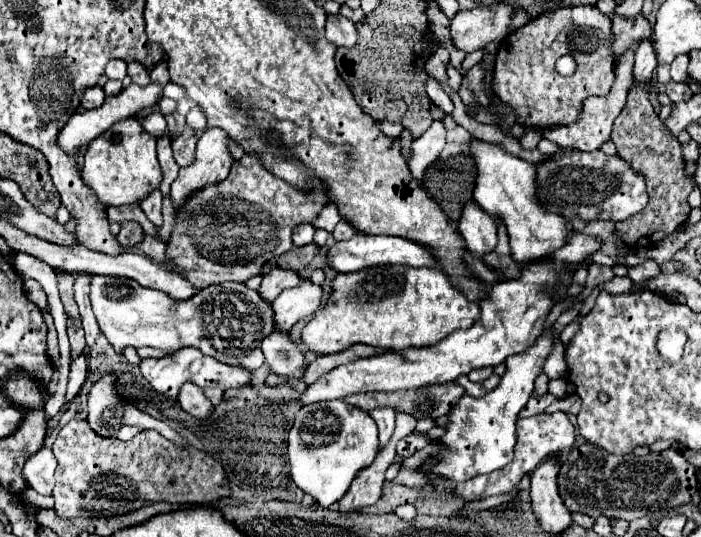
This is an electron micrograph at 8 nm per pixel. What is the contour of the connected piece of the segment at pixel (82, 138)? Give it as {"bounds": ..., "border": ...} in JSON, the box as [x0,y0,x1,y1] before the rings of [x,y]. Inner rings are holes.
{"bounds":[56,82,164,156],"border":[[[150,82],[148,86],[140,86],[140,84],[130,84],[128,88],[124,88],[120,94],[116,96],[106,96],[106,102],[100,108],[92,108],[92,110],[76,110],[68,122],[64,124],[64,128],[60,130],[56,144],[60,146],[60,150],[64,150],[64,154],[68,156],[78,156],[80,152],[84,152],[92,140],[96,140],[100,134],[104,134],[112,124],[120,122],[120,120],[128,120],[138,116],[138,112],[142,110],[150,110],[154,106],[158,106],[158,100],[164,96],[164,84],[160,82]]]}

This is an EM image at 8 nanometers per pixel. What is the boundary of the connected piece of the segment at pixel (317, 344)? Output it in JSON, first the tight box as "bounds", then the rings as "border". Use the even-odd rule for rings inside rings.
{"bounds":[302,266,480,354],"border":[[[380,266],[380,268],[366,268],[360,272],[338,274],[334,280],[334,294],[330,302],[316,312],[316,316],[304,326],[302,342],[318,352],[318,354],[332,354],[346,350],[352,344],[370,344],[370,346],[384,346],[388,350],[404,350],[410,346],[432,346],[444,336],[450,336],[456,330],[470,328],[480,318],[480,304],[466,298],[466,294],[456,288],[450,278],[436,270],[436,268],[410,268],[410,266]]]}

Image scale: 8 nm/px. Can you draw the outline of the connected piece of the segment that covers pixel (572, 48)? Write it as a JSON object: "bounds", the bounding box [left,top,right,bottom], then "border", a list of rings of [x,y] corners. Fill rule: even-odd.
{"bounds":[492,6,614,130],"border":[[[596,6],[556,8],[506,36],[498,48],[494,64],[492,90],[516,112],[516,120],[524,128],[546,130],[554,126],[570,126],[582,114],[582,102],[588,96],[606,96],[614,84],[612,54],[612,20],[598,12]],[[570,54],[578,62],[574,76],[562,78],[554,70],[558,56]]]}

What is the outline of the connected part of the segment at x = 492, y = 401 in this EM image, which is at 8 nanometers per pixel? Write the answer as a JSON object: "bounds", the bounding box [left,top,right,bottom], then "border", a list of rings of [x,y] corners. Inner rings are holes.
{"bounds":[440,328,554,482],"border":[[[546,328],[538,340],[522,354],[508,356],[506,374],[500,378],[500,384],[482,398],[462,396],[460,402],[450,412],[450,422],[446,426],[446,434],[440,438],[442,444],[448,446],[440,456],[440,472],[444,472],[450,480],[464,482],[476,474],[488,474],[492,470],[504,468],[512,460],[512,448],[516,444],[514,424],[518,420],[518,412],[526,406],[528,398],[534,390],[534,380],[542,374],[544,362],[548,354],[554,350],[554,332]]]}

